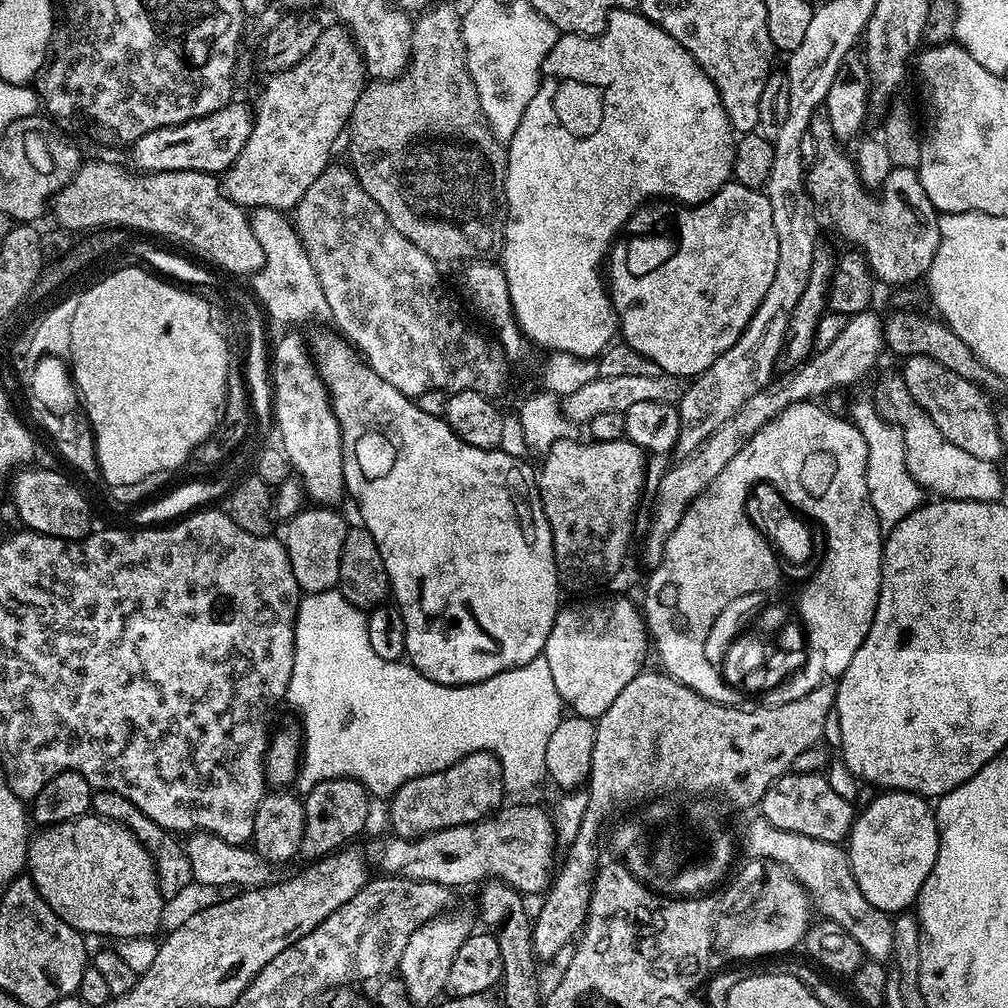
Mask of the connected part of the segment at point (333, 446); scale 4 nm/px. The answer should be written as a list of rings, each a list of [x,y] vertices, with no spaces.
[[[288,332],[270,352],[271,391],[274,397],[274,424],[280,427],[279,447],[298,477],[302,492],[316,506],[340,506],[346,500],[344,447],[338,418],[332,409],[322,378],[316,373],[310,344],[296,332]]]

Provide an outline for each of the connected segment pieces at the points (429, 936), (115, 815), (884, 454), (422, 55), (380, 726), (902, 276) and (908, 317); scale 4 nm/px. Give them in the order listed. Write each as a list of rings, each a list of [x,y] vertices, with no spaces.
[[[435,916],[430,922],[418,926],[414,934],[410,934],[410,942],[406,942],[406,950],[402,950],[402,958],[398,969],[398,976],[404,980],[408,996],[413,1005],[435,1005],[445,995],[450,965],[454,963],[454,954],[458,954],[462,942],[471,936],[474,925],[464,916]]]
[[[97,788],[92,793],[92,812],[101,816],[103,820],[113,820],[115,824],[130,830],[130,834],[134,834],[134,838],[142,842],[145,850],[152,855],[152,865],[156,867],[156,881],[165,901],[172,902],[175,896],[180,896],[188,887],[193,887],[188,849],[182,843],[181,837],[175,832],[167,832],[165,828],[158,826],[158,822],[154,822],[154,818],[142,814],[142,810],[138,810],[138,806],[130,802],[130,798],[122,798],[122,794],[114,790]]]
[[[871,399],[856,400],[850,413],[852,425],[866,438],[866,486],[870,494],[870,502],[874,506],[874,514],[880,523],[881,533],[887,534],[898,526],[910,513],[918,512],[925,503],[926,493],[923,488],[910,478],[910,470],[906,470],[906,450],[904,449],[904,433],[895,424],[889,424],[881,416]]]
[[[433,3],[425,8],[423,12],[415,17],[412,26],[412,54],[408,67],[392,80],[373,79],[361,87],[360,97],[352,111],[352,119],[346,125],[346,140],[347,136],[349,140],[348,156],[352,159],[350,167],[360,180],[362,190],[366,190],[366,194],[370,194],[370,198],[374,198],[374,202],[378,202],[382,214],[386,214],[386,218],[390,218],[390,222],[394,226],[394,230],[398,230],[398,234],[410,238],[410,242],[414,242],[414,246],[418,246],[418,250],[422,250],[431,260],[437,262],[443,262],[443,260],[480,262],[491,257],[488,255],[495,248],[497,251],[502,244],[504,217],[506,215],[504,179],[508,169],[508,158],[505,145],[497,140],[484,119],[482,102],[478,98],[474,78],[470,78],[466,46],[464,45],[464,21],[461,9],[456,9],[452,4],[435,4]]]
[[[338,590],[331,592],[309,592],[301,599],[296,611],[296,641],[294,642],[294,670],[290,674],[288,683],[288,695],[286,704],[300,715],[299,727],[302,729],[302,755],[300,767],[297,771],[295,783],[300,784],[299,791],[307,794],[318,786],[318,782],[326,782],[330,778],[349,776],[363,784],[373,797],[384,796],[390,798],[406,782],[410,782],[419,776],[444,772],[450,766],[454,766],[462,758],[466,758],[475,752],[492,752],[500,760],[502,766],[502,778],[505,789],[512,792],[528,792],[541,779],[546,776],[546,745],[550,743],[550,734],[554,734],[554,726],[562,718],[562,701],[558,689],[554,686],[553,675],[550,674],[549,663],[544,655],[536,656],[528,664],[521,664],[509,672],[497,672],[494,678],[486,678],[477,684],[441,684],[426,678],[419,670],[407,662],[395,660],[383,660],[374,654],[370,646],[370,634],[368,633],[368,622],[365,613],[355,608]]]
[[[819,110],[810,118],[808,132],[818,148],[816,161],[807,165],[807,196],[811,207],[820,211],[820,220],[836,236],[841,236],[864,257],[873,277],[884,284],[908,284],[927,273],[934,262],[940,241],[940,222],[936,207],[922,190],[915,167],[893,167],[879,193],[880,200],[865,189],[856,165],[843,152],[832,132],[828,115]]]
[[[896,312],[892,317],[887,317],[884,320],[884,342],[890,352],[892,348],[893,354],[900,356],[899,358],[909,356],[930,358],[934,362],[946,366],[946,370],[966,378],[970,383],[989,393],[1000,392],[1006,388],[1005,381],[1001,380],[998,374],[994,374],[994,370],[987,368],[974,354],[974,350],[970,350],[970,346],[966,346],[966,342],[962,342],[962,338],[958,338],[958,334],[954,334],[952,328],[935,315],[932,316],[923,316],[920,312]]]

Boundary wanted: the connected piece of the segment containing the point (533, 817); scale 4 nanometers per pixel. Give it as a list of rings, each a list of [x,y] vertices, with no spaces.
[[[510,804],[497,808],[492,815],[483,816],[473,824],[450,826],[446,830],[419,836],[417,840],[407,840],[395,834],[388,834],[385,840],[372,840],[368,844],[366,859],[369,865],[376,867],[377,864],[384,871],[381,873],[388,876],[434,882],[444,885],[449,890],[455,890],[459,884],[476,886],[485,880],[501,880],[517,888],[521,894],[543,894],[548,891],[558,864],[556,825],[553,824],[551,815],[547,811],[543,812],[536,804]]]

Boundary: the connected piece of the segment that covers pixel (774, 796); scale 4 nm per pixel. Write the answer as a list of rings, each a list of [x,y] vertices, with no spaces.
[[[792,770],[780,776],[769,786],[764,797],[760,799],[759,815],[778,826],[778,830],[806,834],[806,838],[818,838],[831,844],[847,841],[854,819],[853,802],[845,800],[833,791],[827,775],[796,771]]]

